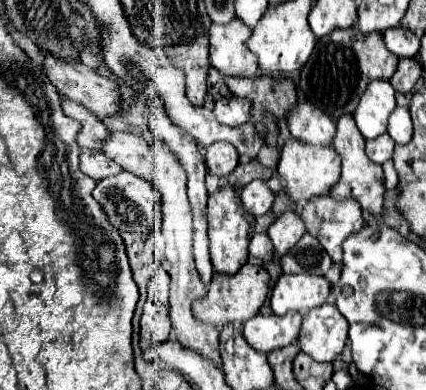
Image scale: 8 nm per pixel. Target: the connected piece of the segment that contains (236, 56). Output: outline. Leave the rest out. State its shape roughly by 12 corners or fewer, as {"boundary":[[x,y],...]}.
{"boundary":[[235,17],[211,23],[209,59],[221,75],[253,77],[251,29]]}

